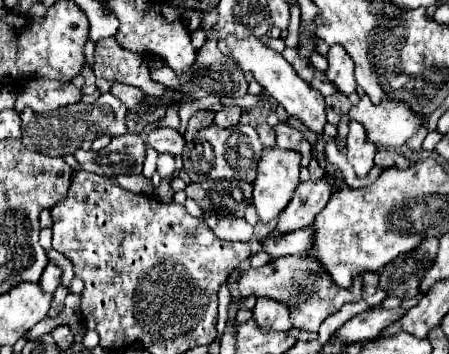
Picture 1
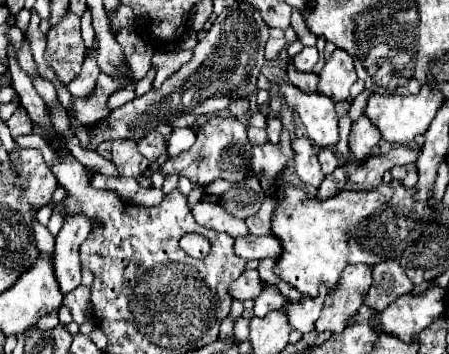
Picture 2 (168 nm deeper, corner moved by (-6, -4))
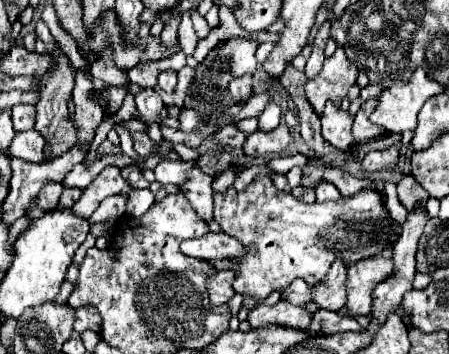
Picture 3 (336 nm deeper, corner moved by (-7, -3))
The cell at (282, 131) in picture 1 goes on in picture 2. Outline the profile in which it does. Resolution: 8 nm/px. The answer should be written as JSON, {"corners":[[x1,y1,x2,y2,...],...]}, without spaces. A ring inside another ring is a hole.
{"corners":[[275,116,267,118,267,134,269,134,269,142,279,144,279,136,281,136,281,122]]}

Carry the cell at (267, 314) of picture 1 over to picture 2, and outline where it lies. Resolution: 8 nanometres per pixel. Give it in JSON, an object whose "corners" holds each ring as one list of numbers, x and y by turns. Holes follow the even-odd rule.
{"corners":[[301,294,301,298,297,302,287,300,283,306,283,312,287,314,291,328,295,328,303,334,311,332,315,328,313,324,319,318,321,310,323,310,323,296,311,298,307,294]]}

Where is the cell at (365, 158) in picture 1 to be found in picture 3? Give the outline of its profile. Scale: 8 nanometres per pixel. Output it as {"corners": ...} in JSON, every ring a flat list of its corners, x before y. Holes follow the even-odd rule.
{"corners":[[368,99,368,101,362,103,360,111,356,113,354,127,352,127,352,135,354,135,356,141,360,141,360,139,374,139,374,137,380,137,384,133,382,127,378,127,378,125,374,125,370,121,370,113,376,109,376,105,378,105,378,99]]}

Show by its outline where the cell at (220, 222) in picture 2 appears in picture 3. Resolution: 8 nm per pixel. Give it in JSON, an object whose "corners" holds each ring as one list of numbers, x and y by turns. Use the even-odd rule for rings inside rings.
{"corners":[[194,167,188,173,186,183,180,187,192,209,204,219,212,219,212,177,206,175,202,169]]}

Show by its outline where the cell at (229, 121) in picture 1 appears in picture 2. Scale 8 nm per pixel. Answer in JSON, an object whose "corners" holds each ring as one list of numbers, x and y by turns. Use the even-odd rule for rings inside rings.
{"corners":[[247,98,233,100,233,102,229,104,229,112,231,112,233,118,241,118,241,116,245,116,245,114,249,112,249,100,247,100]]}

